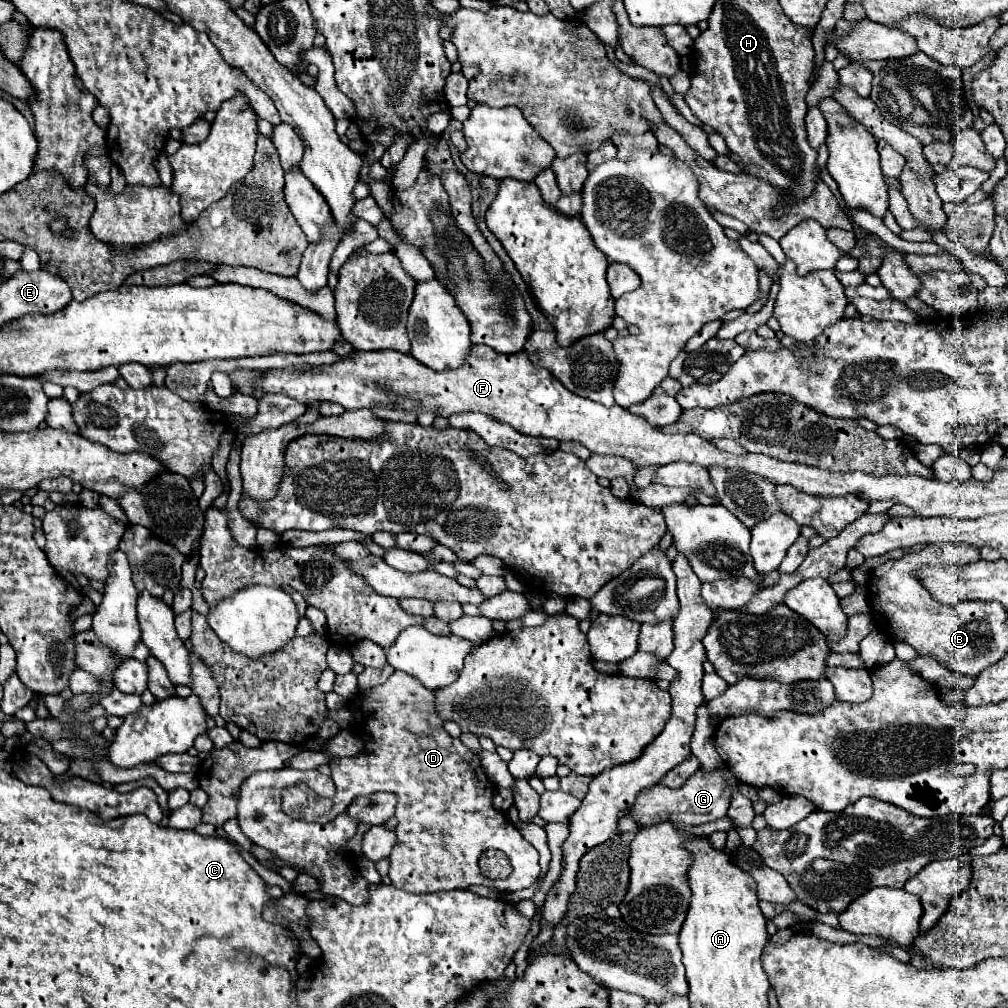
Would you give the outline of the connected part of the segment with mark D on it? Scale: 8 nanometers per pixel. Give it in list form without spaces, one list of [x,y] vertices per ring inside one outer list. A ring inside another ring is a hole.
[[[394,672],[384,684],[374,686],[370,690],[358,690],[354,702],[350,700],[348,710],[354,712],[354,722],[358,730],[366,730],[362,736],[364,750],[356,756],[333,759],[330,764],[331,778],[336,787],[334,798],[316,798],[310,800],[310,792],[306,786],[290,786],[282,792],[282,810],[298,820],[306,822],[330,822],[358,798],[370,796],[374,792],[392,792],[398,796],[396,806],[396,844],[390,852],[390,880],[396,888],[416,894],[438,892],[438,890],[454,890],[454,888],[470,888],[474,884],[488,886],[498,892],[516,892],[522,888],[530,888],[540,878],[540,864],[536,848],[522,838],[512,822],[508,822],[504,812],[498,812],[492,804],[494,784],[488,780],[486,772],[482,772],[480,756],[464,746],[460,738],[452,738],[444,726],[440,716],[436,714],[434,692],[424,688],[414,676],[406,672]],[[498,848],[508,854],[512,864],[512,874],[504,880],[490,880],[480,874],[478,858],[484,850]]]

